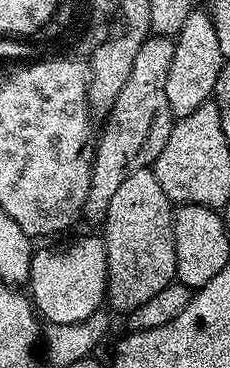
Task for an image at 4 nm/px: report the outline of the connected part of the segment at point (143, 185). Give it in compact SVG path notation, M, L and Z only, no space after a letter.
M154 168L133 171L121 183L121 188L109 199L107 218L101 223L103 246L107 252L107 295L112 310L120 309L123 315L131 314L134 309L141 307L148 299L153 299L157 291L172 284L175 275L175 214L173 202L161 191L161 183L157 183Z

